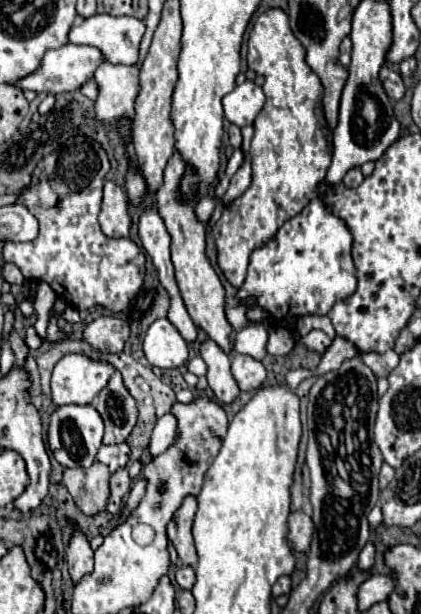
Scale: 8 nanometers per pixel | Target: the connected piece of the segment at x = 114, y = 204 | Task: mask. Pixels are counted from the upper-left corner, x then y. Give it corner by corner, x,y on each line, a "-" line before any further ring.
114,181
104,183
104,201
98,219
106,237
128,237
132,225
132,219
128,215
128,197

